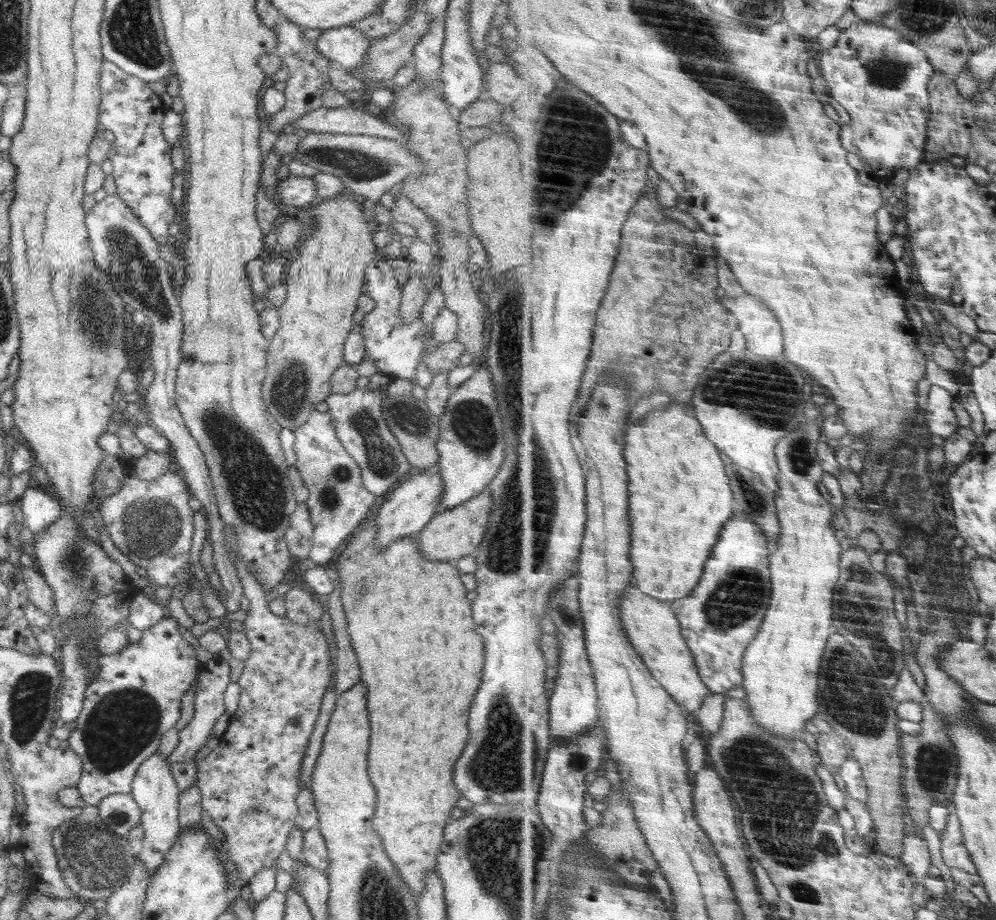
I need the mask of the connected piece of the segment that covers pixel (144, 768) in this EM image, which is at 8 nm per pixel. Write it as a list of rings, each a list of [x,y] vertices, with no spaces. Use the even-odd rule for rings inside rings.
[[[158,753],[151,754],[137,768],[129,792],[142,811],[140,824],[145,835],[142,839],[142,848],[137,856],[150,876],[164,862],[165,854],[176,842],[181,831],[181,822],[179,821],[180,792],[172,776],[169,763],[162,755]]]

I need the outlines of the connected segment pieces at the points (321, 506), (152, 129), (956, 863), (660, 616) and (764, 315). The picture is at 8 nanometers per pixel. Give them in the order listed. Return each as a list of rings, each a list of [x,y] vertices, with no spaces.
[[[326,409],[311,410],[307,421],[295,428],[293,433],[295,434],[293,449],[298,459],[294,466],[309,491],[309,498],[305,504],[311,516],[313,542],[308,563],[322,567],[332,560],[336,548],[344,545],[381,499],[364,489],[361,469],[337,437],[334,419]]]
[[[103,60],[101,66],[101,103],[98,109],[98,121],[105,130],[109,130],[115,136],[111,142],[108,160],[112,163],[114,177],[117,186],[117,195],[124,200],[134,213],[134,216],[150,231],[152,238],[159,244],[166,245],[168,242],[168,226],[174,222],[176,207],[171,201],[173,189],[174,166],[170,159],[172,147],[167,143],[162,131],[163,120],[168,107],[168,100],[152,91],[148,83],[140,80],[137,76],[129,75],[112,62]]]
[[[952,813],[950,815],[948,828],[945,832],[940,832],[940,836],[942,840],[941,855],[945,864],[972,874],[979,874],[975,859],[965,843],[963,824],[958,814]]]
[[[636,586],[627,588],[623,596],[623,603],[620,604],[620,609],[623,610],[623,625],[631,643],[636,647],[636,652],[642,656],[644,664],[651,668],[656,680],[661,682],[686,708],[688,717],[697,722],[700,708],[716,692],[708,688],[699,671],[698,660],[686,636],[683,635],[683,624],[675,614],[673,604],[656,600],[653,596],[644,594]]]
[[[752,294],[733,299],[720,296],[718,299],[740,321],[738,329],[742,330],[747,339],[747,348],[764,356],[784,354],[784,328],[772,308],[762,304],[762,300]]]

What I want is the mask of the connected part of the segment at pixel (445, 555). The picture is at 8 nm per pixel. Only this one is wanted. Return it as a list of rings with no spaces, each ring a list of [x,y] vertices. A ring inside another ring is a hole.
[[[488,489],[474,496],[468,502],[450,508],[448,510],[439,509],[426,524],[426,527],[420,532],[417,544],[421,553],[429,561],[452,562],[459,558],[474,555],[480,543],[482,543],[483,535],[486,533],[488,521],[492,510],[492,496]]]

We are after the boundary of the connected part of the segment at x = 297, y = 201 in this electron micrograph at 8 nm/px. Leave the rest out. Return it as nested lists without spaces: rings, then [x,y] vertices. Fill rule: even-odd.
[[[288,177],[277,184],[277,196],[290,209],[300,212],[319,200],[317,188],[311,177]]]

